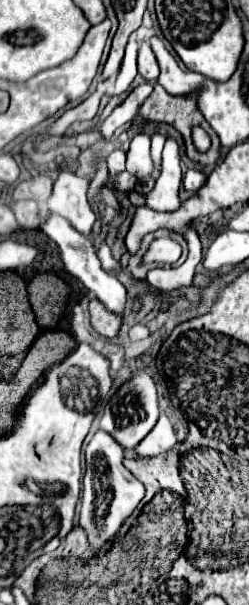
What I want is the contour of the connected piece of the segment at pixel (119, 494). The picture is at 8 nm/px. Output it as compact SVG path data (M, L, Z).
M96 431L92 441L86 447L86 475L84 475L84 491L82 491L82 507L78 523L86 531L90 551L96 553L108 547L124 521L134 513L138 503L144 497L144 485L124 467L124 449L114 441L112 435L104 431Z

